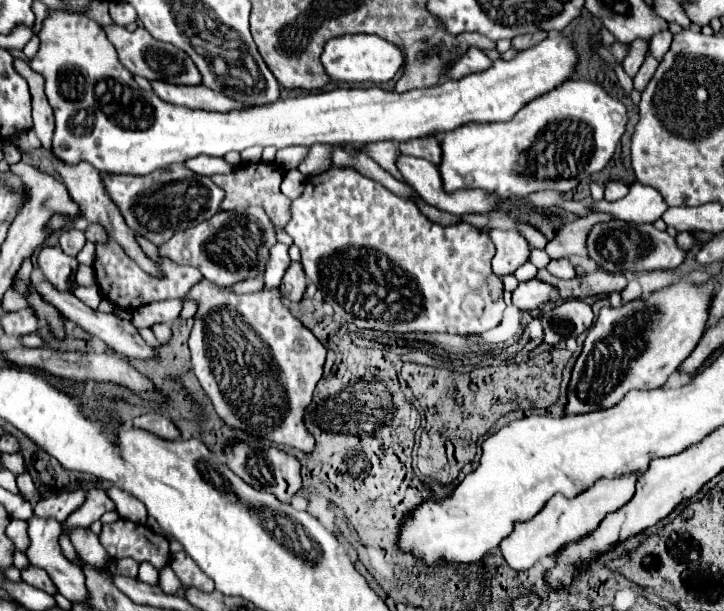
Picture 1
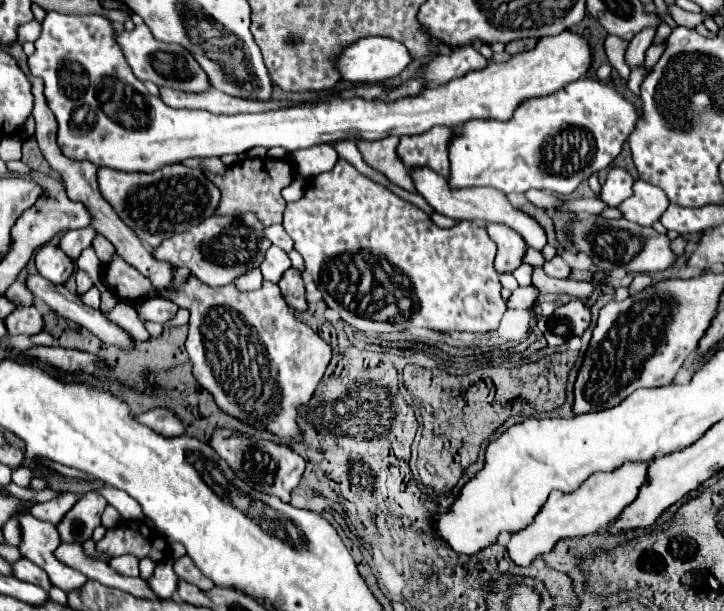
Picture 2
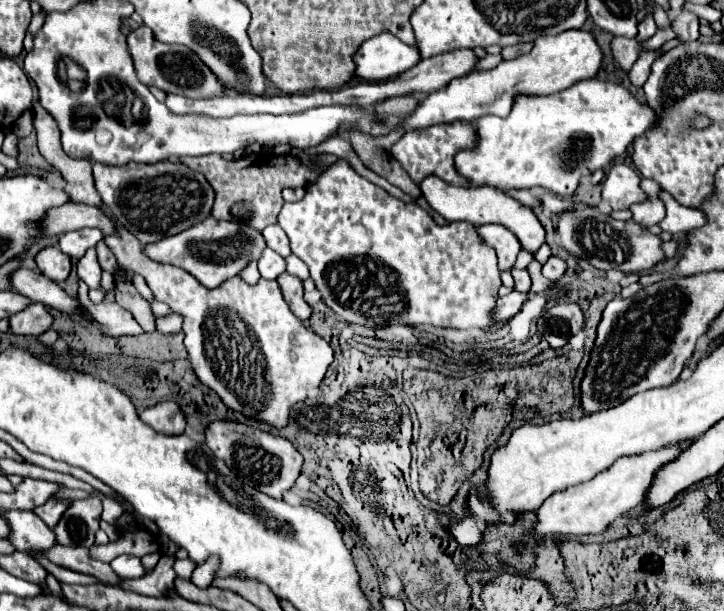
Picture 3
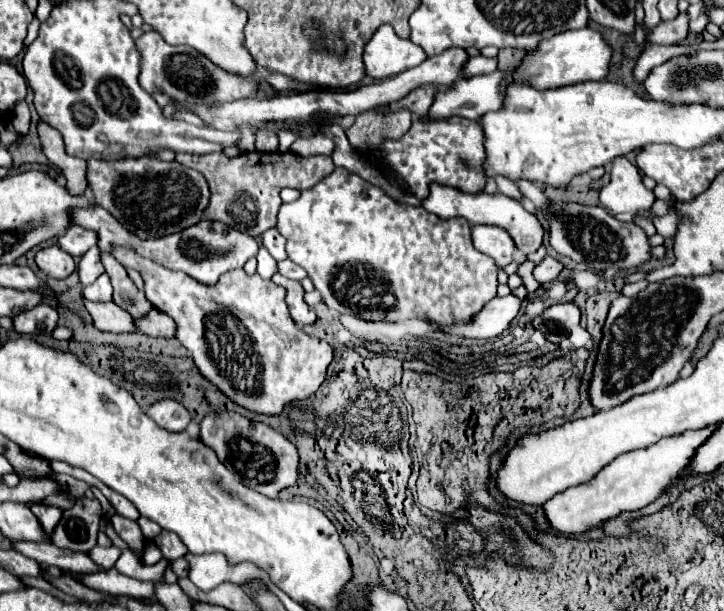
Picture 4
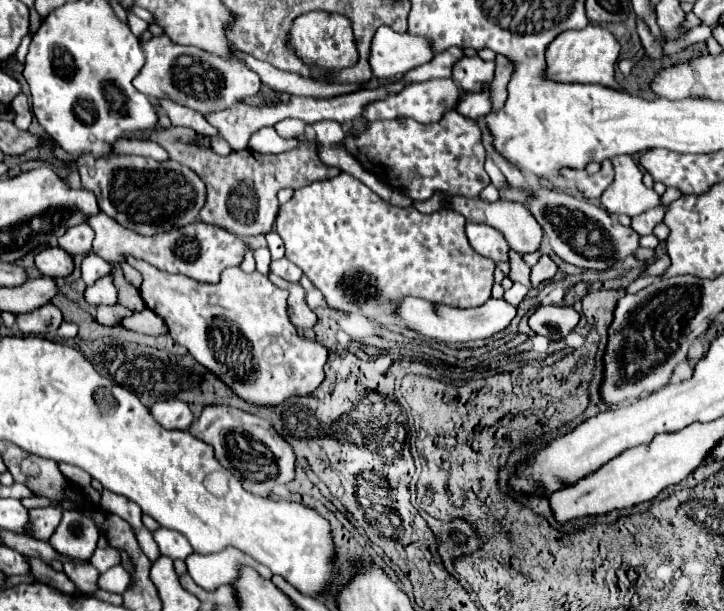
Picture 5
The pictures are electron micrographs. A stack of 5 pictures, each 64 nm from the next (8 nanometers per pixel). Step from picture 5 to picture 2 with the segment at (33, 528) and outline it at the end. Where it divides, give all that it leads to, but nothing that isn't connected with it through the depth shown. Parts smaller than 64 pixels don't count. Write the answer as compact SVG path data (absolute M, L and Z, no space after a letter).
M64 492L62 496L54 498L54 500L48 500L48 502L42 502L42 504L36 504L30 514L40 518L40 520L46 520L46 522L52 522L52 524L58 524L64 514L72 508L72 504L76 504L78 496L72 494L72 492Z

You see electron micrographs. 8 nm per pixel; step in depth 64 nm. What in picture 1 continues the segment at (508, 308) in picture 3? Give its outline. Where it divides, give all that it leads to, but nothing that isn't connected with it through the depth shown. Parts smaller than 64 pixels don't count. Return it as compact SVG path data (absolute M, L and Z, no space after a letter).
M536 278L528 280L528 282L520 282L512 294L512 304L518 306L520 310L526 310L526 312L536 310L536 308L540 308L542 302L550 300L552 290L554 288L550 284L544 284Z

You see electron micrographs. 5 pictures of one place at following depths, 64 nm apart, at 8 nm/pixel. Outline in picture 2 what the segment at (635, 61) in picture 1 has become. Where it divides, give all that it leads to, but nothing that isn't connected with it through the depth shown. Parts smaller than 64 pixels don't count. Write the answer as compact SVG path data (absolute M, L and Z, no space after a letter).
M644 28L640 34L634 36L634 40L630 42L628 50L626 50L626 60L630 64L630 68L636 68L644 62L644 54L648 50L648 46L652 44L654 40L654 34L656 34L656 28Z

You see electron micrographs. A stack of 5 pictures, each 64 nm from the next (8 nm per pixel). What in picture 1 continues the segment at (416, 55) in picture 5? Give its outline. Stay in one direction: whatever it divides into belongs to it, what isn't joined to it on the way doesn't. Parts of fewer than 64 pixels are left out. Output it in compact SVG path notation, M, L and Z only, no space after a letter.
M362 34L362 36L342 36L336 40L330 40L324 46L322 54L322 64L332 80L338 82L388 82L396 76L396 72L404 66L404 54L402 50L378 36L372 34Z

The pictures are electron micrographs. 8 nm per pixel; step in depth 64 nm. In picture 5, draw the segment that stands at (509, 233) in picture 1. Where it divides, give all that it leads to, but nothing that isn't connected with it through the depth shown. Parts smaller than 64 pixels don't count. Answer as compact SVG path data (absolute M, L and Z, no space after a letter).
M466 222L466 236L470 246L480 254L494 262L506 262L508 260L508 244L500 232L496 232L492 226L486 224L472 224Z

